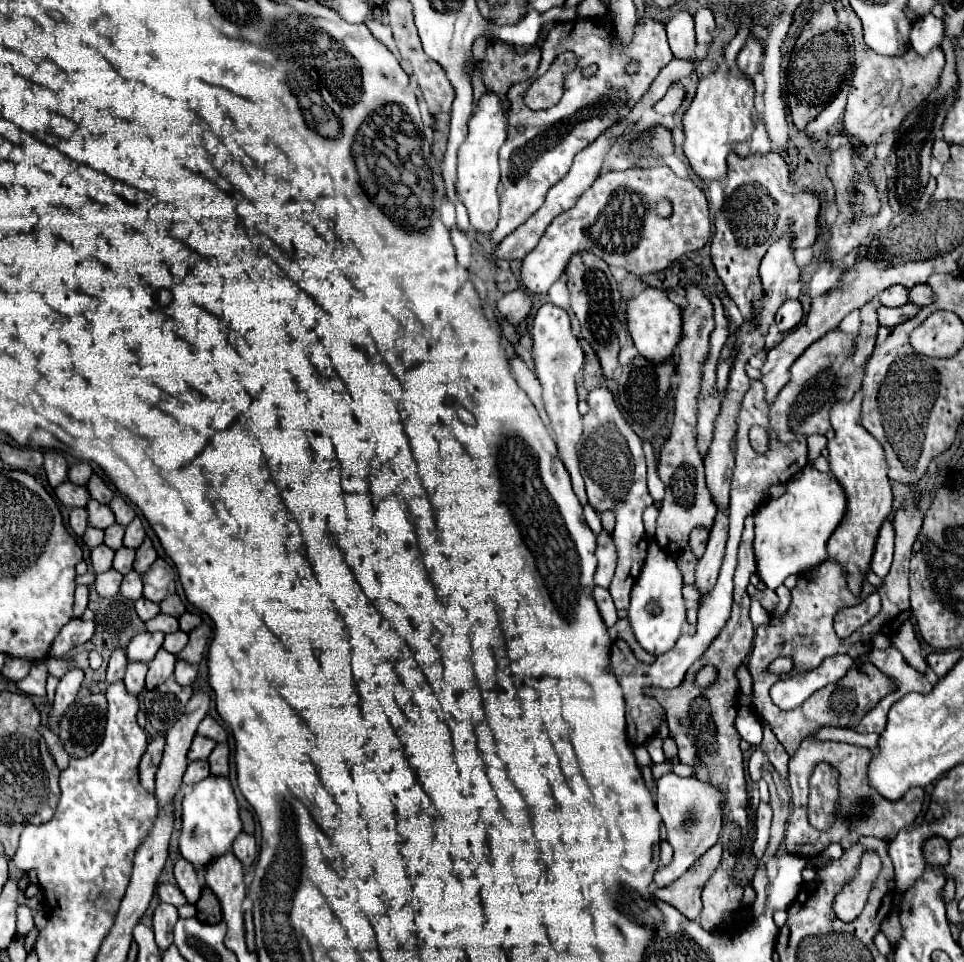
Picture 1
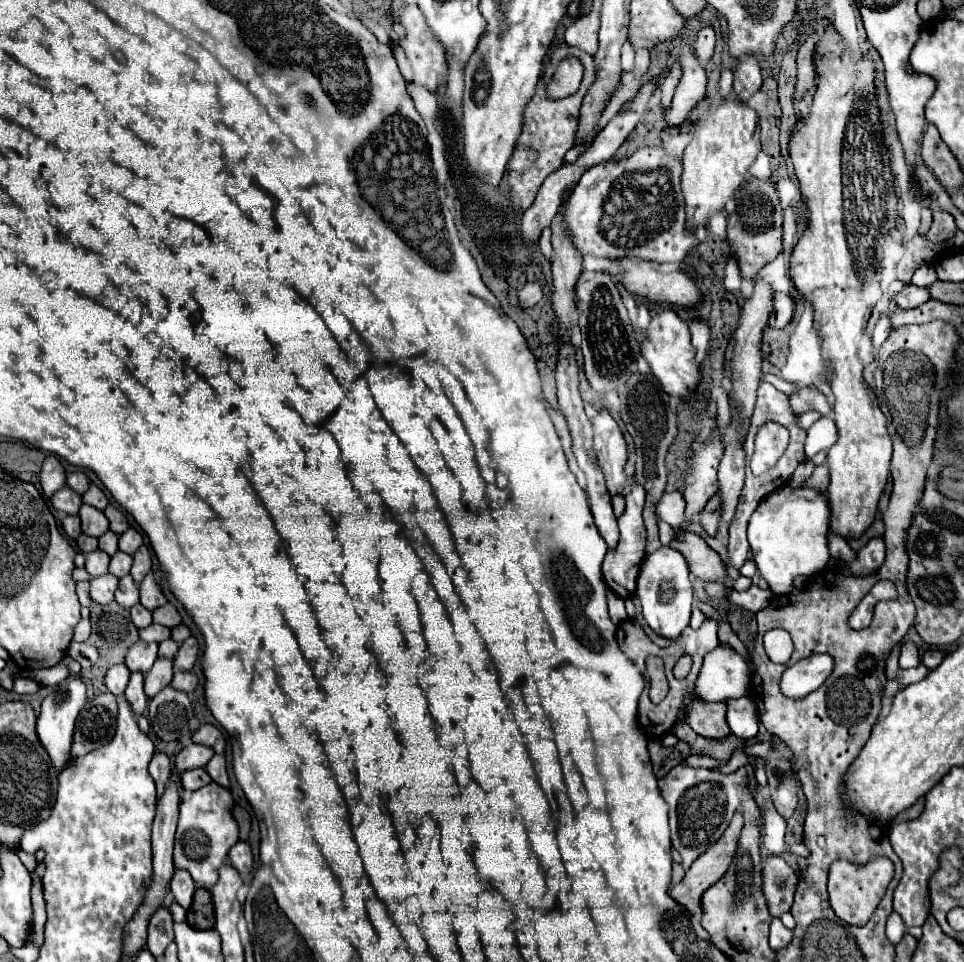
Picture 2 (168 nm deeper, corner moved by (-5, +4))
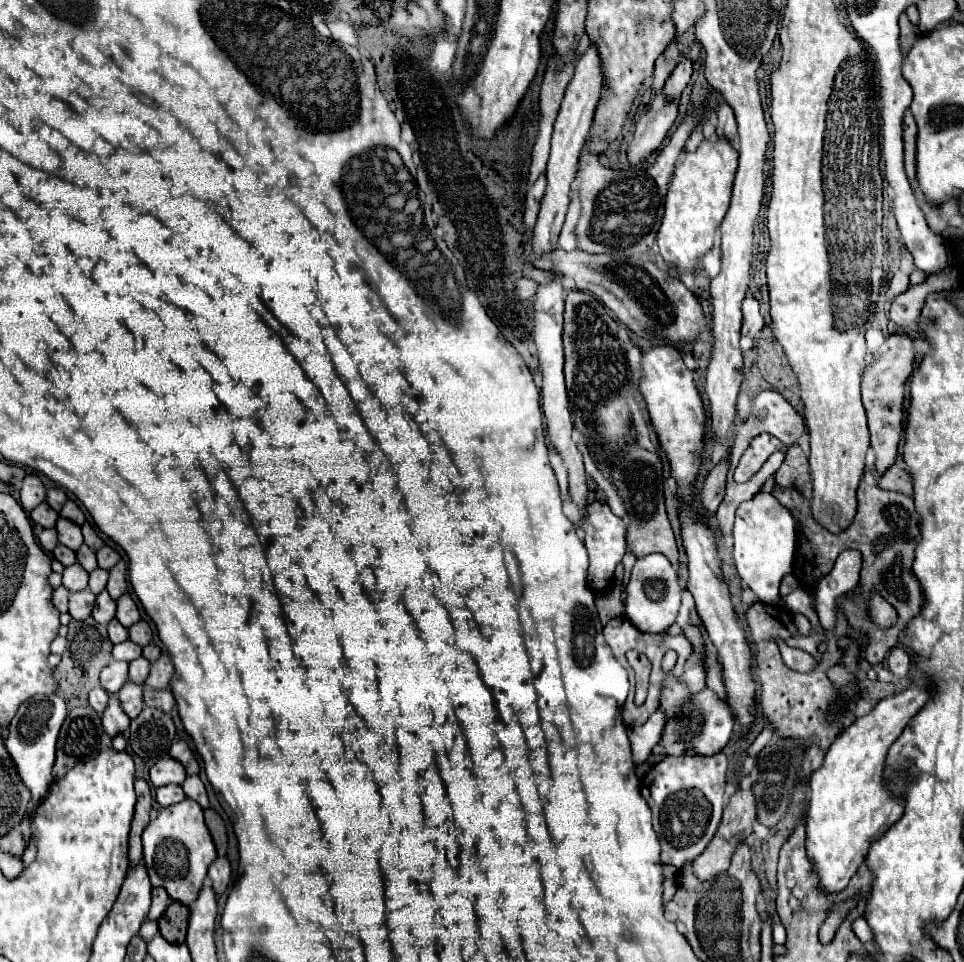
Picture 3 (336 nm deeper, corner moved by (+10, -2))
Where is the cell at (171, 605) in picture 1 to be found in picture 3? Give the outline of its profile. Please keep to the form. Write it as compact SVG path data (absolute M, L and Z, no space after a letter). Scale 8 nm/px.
M138 621L136 625L132 625L130 629L128 629L128 633L130 633L130 639L134 641L134 643L138 643L138 645L148 645L150 641L152 641L152 627L146 623L146 621Z

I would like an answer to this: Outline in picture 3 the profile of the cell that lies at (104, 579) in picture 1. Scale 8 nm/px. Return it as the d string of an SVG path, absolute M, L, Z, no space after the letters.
M90 589L70 593L70 611L68 613L70 613L72 619L82 621L92 613L94 603L96 603L96 595Z

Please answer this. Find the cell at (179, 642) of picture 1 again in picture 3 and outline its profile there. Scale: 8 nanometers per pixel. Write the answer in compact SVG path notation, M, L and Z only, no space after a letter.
M138 657L136 661L130 663L130 681L144 683L148 673L150 673L150 661L146 661L146 657Z

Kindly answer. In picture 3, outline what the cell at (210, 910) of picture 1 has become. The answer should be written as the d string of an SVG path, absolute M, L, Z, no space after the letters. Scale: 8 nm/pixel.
M178 901L170 903L162 919L158 921L162 937L170 943L184 943L186 929L188 929L188 917L190 917L190 909L186 905L180 905Z

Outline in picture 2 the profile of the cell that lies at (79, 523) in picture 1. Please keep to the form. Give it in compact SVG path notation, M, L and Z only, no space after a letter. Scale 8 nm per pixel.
M67 515L67 517L61 521L61 525L63 525L63 531L67 533L67 537L77 539L77 537L81 535L81 529L79 529L79 517L77 517L77 515Z

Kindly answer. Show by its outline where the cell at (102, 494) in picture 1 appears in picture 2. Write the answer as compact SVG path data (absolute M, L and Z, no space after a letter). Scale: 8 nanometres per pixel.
M91 485L85 493L83 493L83 503L87 503L87 505L93 505L93 507L97 507L99 511L103 511L105 507L107 507L107 497L105 497L105 493L97 487L97 485Z

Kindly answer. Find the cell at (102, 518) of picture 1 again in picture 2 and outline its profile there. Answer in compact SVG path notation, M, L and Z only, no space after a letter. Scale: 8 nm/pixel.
M81 505L79 517L81 517L81 531L83 531L85 535L101 537L101 535L109 529L109 527L107 527L107 517L103 515L103 511L99 511L99 509L95 509L95 507Z

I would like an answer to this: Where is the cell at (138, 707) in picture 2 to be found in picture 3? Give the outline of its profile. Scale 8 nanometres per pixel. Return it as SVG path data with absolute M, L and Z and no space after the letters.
M116 697L110 699L108 703L108 709L102 713L102 725L104 725L104 731L114 737L118 733L124 733L130 725L130 719L128 715L124 713L124 709L120 709L120 701Z

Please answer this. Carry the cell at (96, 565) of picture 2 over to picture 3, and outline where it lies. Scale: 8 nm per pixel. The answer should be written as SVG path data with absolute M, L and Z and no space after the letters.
M74 563L74 565L66 567L62 577L64 577L62 585L70 591L82 591L82 589L88 587L88 571L80 563Z

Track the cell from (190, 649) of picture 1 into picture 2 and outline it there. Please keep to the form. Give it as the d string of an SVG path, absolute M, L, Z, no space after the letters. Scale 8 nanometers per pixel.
M189 637L179 645L179 653L175 655L173 665L183 671L191 671L197 661L197 655L199 655L199 643L195 637Z

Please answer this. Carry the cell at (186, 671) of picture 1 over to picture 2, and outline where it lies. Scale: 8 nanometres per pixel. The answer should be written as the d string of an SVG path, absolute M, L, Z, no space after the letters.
M175 671L171 687L177 691L183 691L183 693L191 693L197 687L197 677L187 671Z

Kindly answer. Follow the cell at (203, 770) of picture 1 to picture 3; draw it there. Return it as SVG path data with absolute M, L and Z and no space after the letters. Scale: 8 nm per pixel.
M166 785L166 787L156 789L156 801L158 801L162 807L180 803L182 799L186 799L186 797L184 797L184 791L182 791L180 785Z

